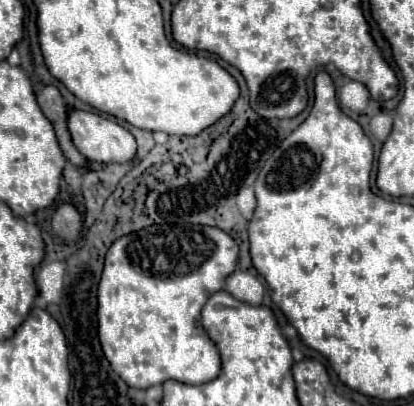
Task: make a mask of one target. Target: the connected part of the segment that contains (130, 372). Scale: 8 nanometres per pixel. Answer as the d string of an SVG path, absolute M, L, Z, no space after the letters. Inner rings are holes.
M153 225L149 229L129 233L109 247L99 281L99 341L113 371L117 371L129 387L147 389L169 379L187 385L201 385L213 381L221 373L221 357L201 325L201 309L213 293L225 289L225 279L235 271L237 257L237 243L219 227L205 225ZM159 233L165 239L165 245L157 251L157 257L151 259L147 253L151 247L149 237L157 237Z

